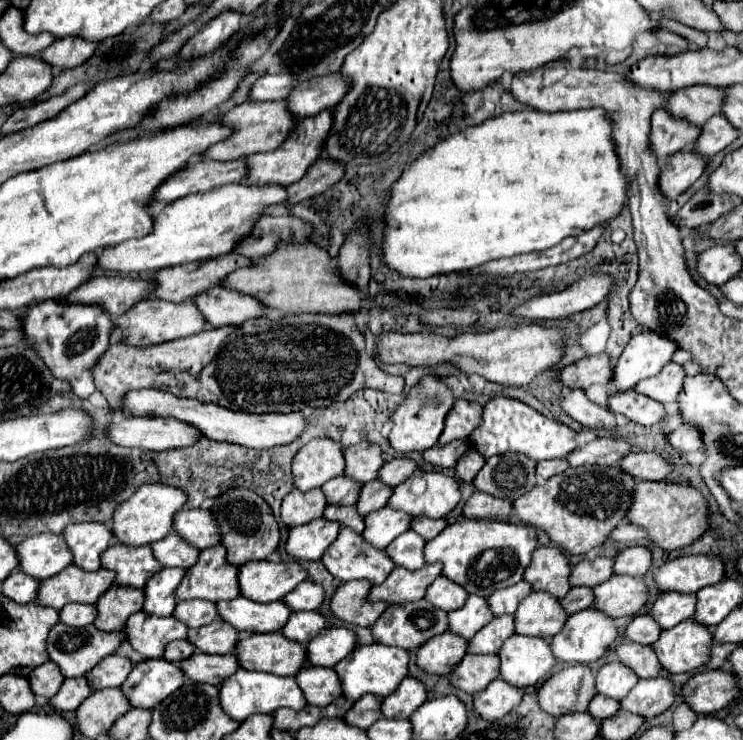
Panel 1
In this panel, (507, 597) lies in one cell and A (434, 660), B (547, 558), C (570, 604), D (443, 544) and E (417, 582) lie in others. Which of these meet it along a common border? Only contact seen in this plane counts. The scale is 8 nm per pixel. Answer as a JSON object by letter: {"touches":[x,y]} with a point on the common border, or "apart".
{"A":"apart","B":{"touches":[529,583]},"C":"apart","D":{"touches":[504,588]},"E":"apart"}

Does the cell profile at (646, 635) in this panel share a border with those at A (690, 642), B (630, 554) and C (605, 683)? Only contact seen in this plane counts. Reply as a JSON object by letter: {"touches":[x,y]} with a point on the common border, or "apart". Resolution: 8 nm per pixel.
{"A":{"touches":[658,638]},"B":"apart","C":"apart"}

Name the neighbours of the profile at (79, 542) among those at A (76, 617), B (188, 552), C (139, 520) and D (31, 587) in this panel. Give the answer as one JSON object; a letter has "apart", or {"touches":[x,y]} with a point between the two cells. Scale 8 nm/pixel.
{"A":"apart","B":"apart","C":{"touches":[112,532]},"D":"apart"}

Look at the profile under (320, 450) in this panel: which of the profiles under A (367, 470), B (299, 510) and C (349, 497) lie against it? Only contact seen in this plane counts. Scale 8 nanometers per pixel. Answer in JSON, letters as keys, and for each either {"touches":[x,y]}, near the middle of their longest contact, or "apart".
{"A":{"touches":[344,460]},"B":{"touches":[307,490]},"C":{"touches":[331,478]}}

